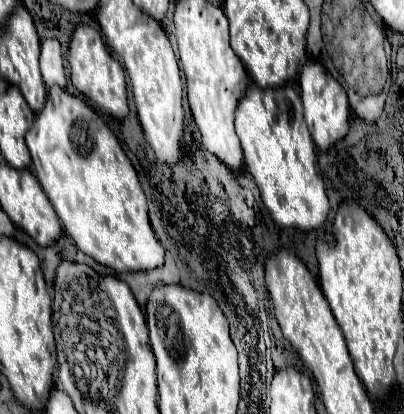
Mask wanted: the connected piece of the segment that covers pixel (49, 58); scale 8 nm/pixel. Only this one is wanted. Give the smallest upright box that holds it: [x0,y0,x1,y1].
[41,39,65,87]

